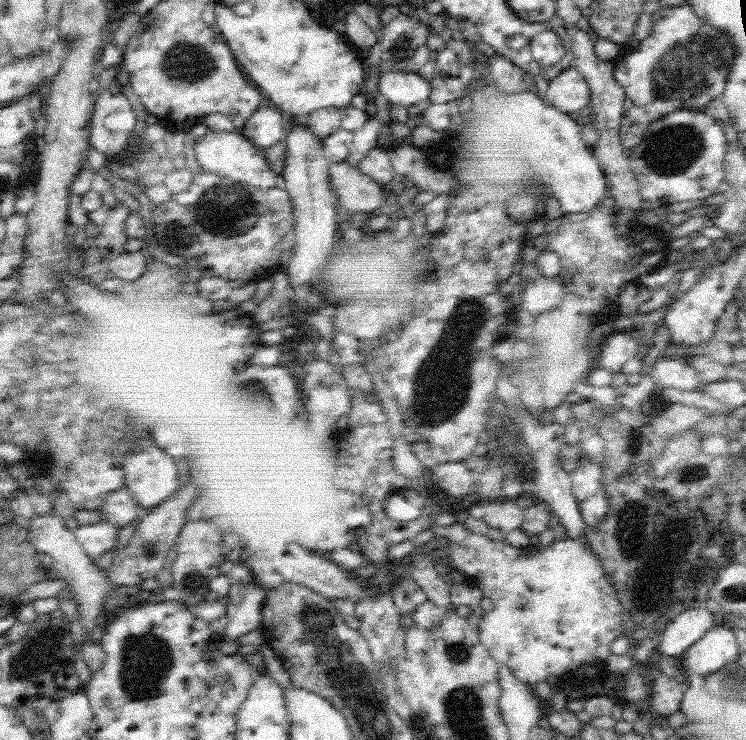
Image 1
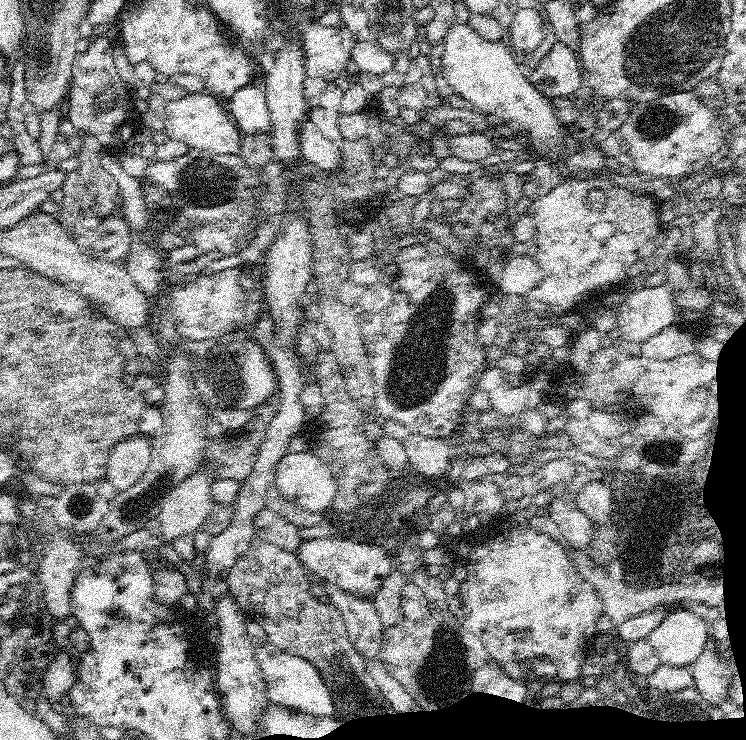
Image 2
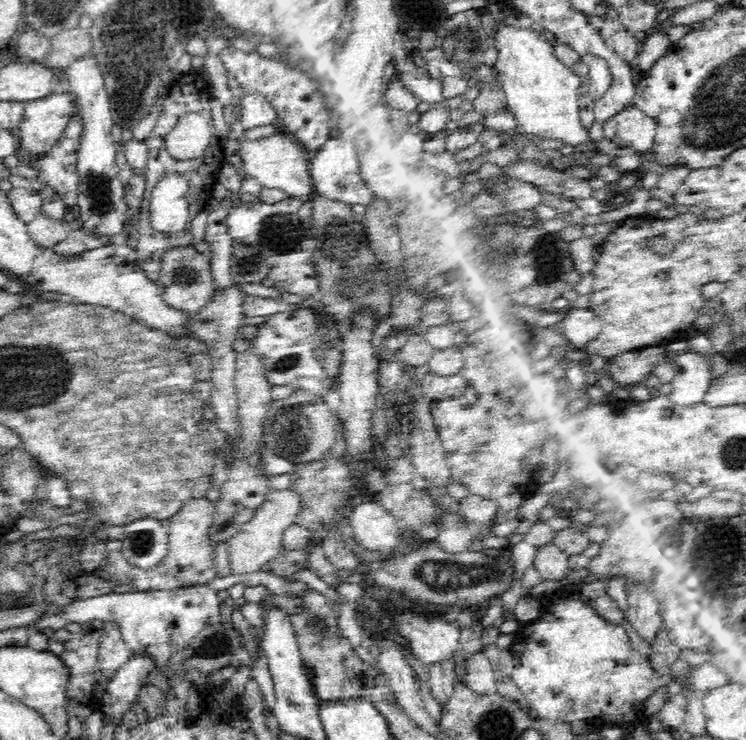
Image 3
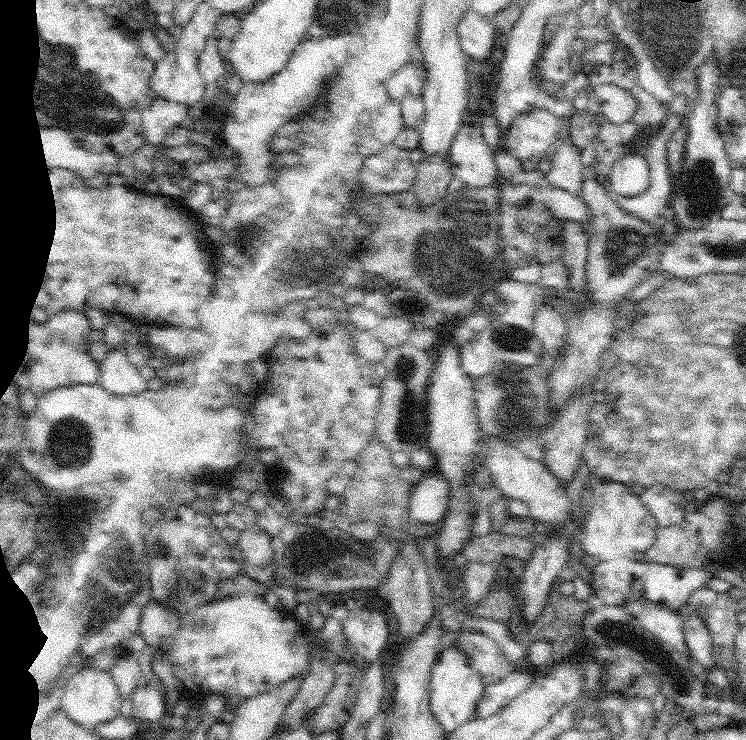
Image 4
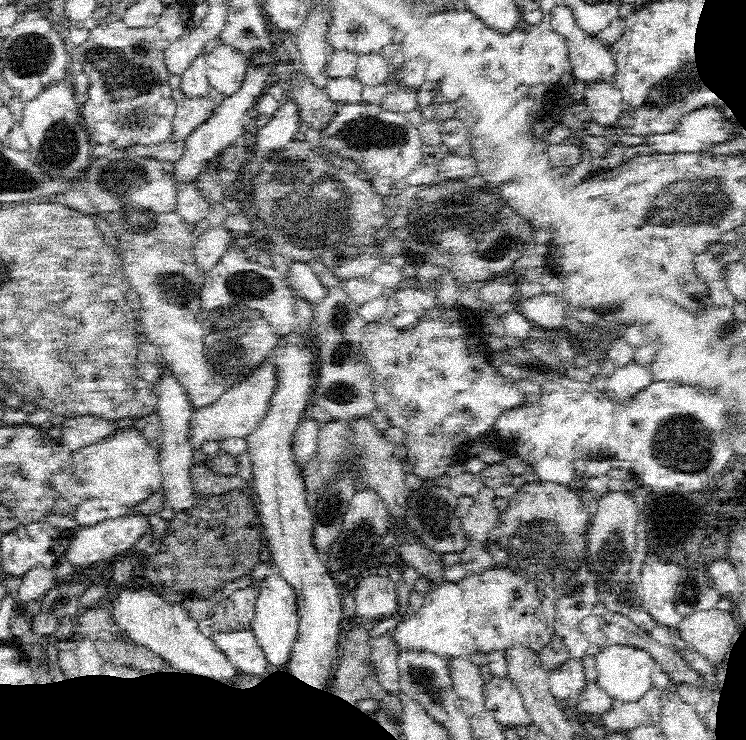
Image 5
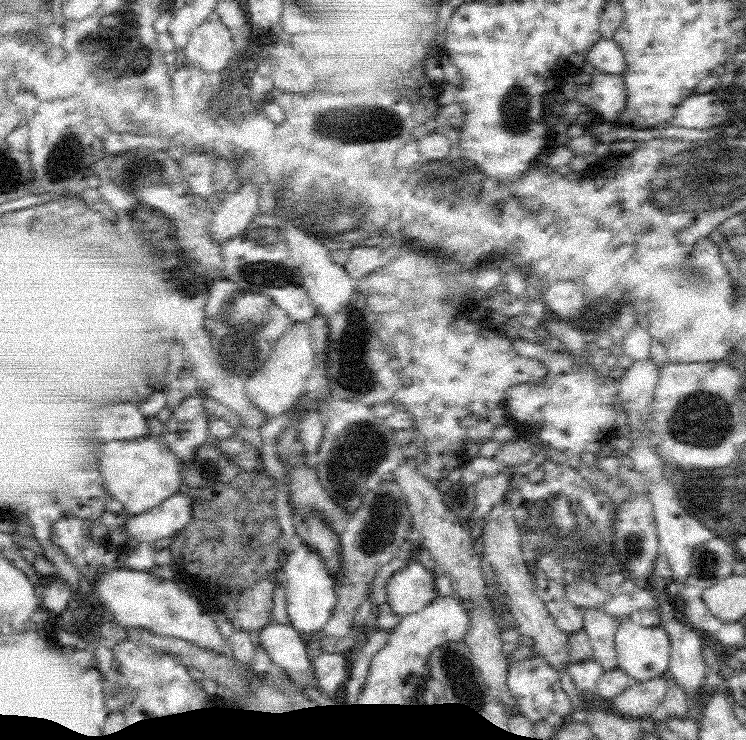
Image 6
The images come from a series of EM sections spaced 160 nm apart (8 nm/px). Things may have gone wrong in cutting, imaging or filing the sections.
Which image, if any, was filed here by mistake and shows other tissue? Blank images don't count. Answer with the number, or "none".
none

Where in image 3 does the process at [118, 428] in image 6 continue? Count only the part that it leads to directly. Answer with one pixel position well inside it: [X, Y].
[145, 542]

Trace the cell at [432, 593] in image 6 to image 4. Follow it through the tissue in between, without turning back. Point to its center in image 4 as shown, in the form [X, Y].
[365, 633]

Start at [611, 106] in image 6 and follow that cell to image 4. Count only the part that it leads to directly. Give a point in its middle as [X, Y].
[160, 117]

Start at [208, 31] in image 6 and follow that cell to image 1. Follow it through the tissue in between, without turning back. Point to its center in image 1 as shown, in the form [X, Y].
[231, 155]

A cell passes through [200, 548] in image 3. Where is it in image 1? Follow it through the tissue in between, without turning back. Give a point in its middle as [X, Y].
[151, 476]

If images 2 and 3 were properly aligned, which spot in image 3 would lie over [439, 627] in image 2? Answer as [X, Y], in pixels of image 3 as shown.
[494, 682]

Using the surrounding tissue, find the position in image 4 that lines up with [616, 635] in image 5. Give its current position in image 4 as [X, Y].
[109, 667]

